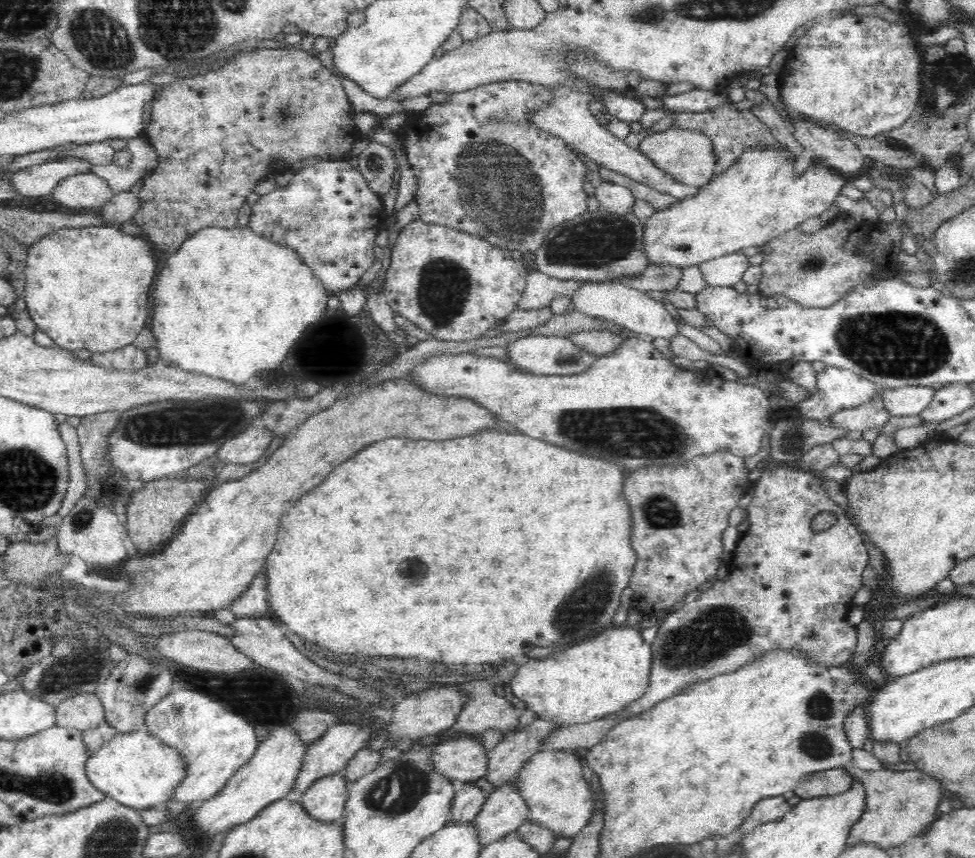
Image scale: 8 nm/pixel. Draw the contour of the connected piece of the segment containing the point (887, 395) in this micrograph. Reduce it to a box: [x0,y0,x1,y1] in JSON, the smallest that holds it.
[883,386,934,418]

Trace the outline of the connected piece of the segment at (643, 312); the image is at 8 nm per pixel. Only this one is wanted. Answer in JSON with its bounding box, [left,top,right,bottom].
[568,280,678,339]

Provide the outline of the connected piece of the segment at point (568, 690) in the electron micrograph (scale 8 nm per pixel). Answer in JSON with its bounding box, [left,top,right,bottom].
[509,626,654,725]

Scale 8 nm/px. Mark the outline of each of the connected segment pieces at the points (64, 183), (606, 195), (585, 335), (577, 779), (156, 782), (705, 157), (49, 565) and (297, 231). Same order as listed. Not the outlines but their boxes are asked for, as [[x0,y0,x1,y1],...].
[[49,172,114,209],[592,181,635,214],[565,331,622,357],[514,750,606,838],[86,727,190,811],[637,126,718,189],[4,535,73,585],[249,160,386,294]]

